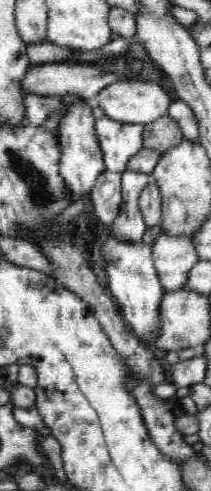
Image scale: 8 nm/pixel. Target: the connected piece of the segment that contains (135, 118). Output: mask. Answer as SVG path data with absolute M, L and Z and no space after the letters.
M122 79L102 88L93 98L93 103L103 108L107 117L125 124L145 124L160 119L169 110L174 98L161 85L151 81L138 79Z

